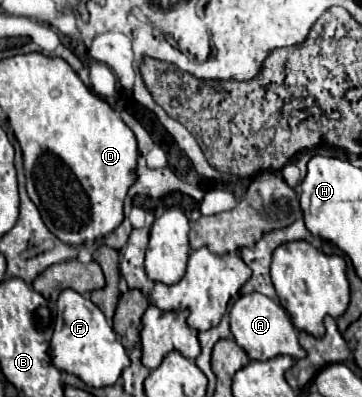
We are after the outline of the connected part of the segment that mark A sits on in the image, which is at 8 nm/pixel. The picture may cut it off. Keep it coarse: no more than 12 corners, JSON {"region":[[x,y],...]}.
{"region":[[241,295],[229,319],[251,359],[303,359],[289,313],[267,295]]}

